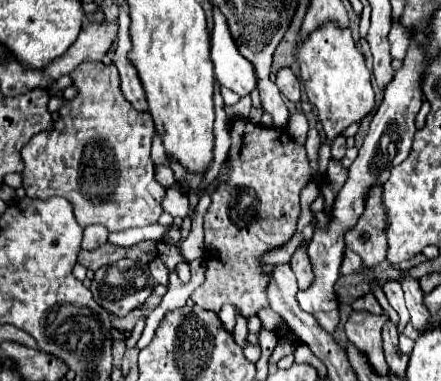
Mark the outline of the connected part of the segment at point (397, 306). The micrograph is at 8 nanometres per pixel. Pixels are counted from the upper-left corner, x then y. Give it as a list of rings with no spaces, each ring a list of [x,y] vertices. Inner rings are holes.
[[[389,282],[383,286],[383,292],[389,300],[389,304],[393,306],[393,310],[399,314],[399,322],[397,322],[397,332],[401,334],[405,330],[405,326],[409,324],[409,312],[405,308],[405,300],[403,300],[403,290],[399,282]]]

